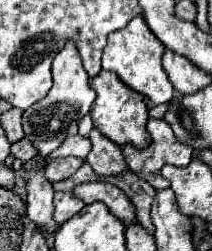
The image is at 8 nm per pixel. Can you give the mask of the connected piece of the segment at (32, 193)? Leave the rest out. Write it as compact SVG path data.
M44 167L42 169L32 169L28 173L28 195L26 195L26 205L28 205L28 217L36 227L46 235L46 233L56 233L60 225L52 219L52 183L46 181L44 177Z

